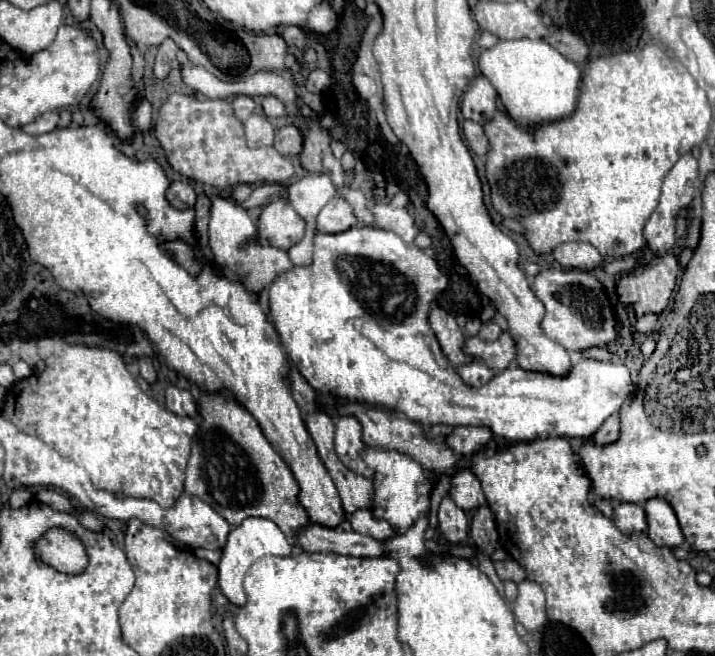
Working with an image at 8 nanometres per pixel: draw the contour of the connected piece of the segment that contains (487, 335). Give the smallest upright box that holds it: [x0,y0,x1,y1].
[477,320,501,340]

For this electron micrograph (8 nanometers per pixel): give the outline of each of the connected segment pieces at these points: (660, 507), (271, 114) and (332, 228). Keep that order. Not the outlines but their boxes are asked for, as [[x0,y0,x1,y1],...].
[[643,498,683,548],[263,96,285,118],[317,196,359,234]]

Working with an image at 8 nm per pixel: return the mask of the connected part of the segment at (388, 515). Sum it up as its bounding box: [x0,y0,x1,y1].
[361,446,433,534]

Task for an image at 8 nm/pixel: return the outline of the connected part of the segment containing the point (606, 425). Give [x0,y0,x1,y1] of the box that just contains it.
[593,414,619,446]

